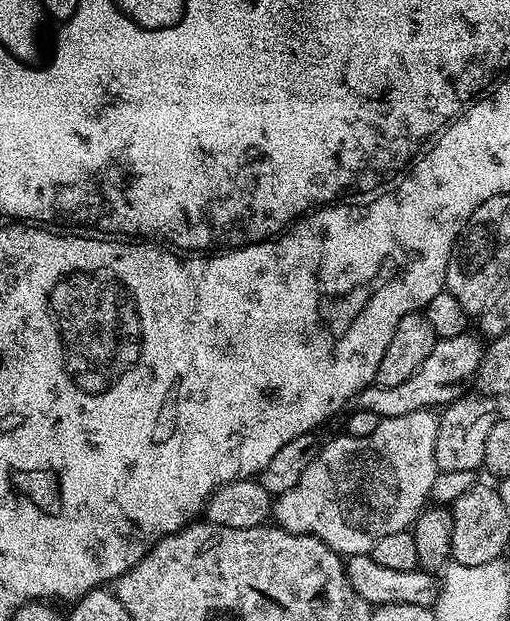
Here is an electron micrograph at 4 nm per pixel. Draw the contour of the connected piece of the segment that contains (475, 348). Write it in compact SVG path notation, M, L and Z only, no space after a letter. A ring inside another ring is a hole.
M470 330L456 338L435 339L432 354L424 358L420 370L416 370L416 374L412 374L408 382L400 382L400 386L391 388L373 383L363 392L358 393L356 408L368 410L379 418L441 409L445 405L454 403L455 400L461 400L471 391L478 375L478 367L482 364L483 351L483 337L478 334L473 336L473 331Z

